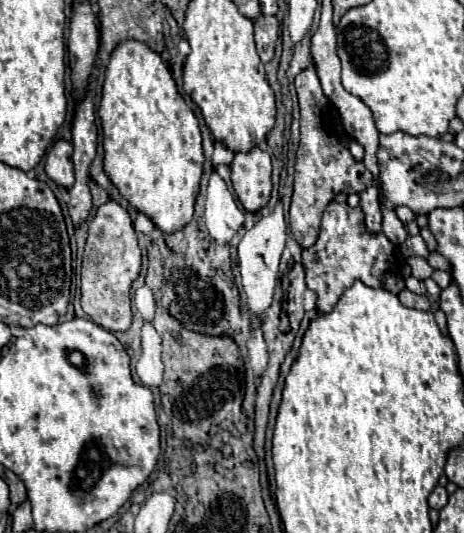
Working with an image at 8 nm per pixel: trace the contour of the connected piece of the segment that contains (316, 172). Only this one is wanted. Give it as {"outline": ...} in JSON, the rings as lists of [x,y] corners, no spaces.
{"outline":[[[315,66],[306,68],[295,77],[295,88],[300,108],[300,141],[297,150],[297,164],[295,164],[295,188],[293,188],[293,200],[291,200],[291,232],[295,240],[309,248],[315,244],[319,228],[321,228],[321,216],[325,206],[339,194],[361,194],[365,188],[373,186],[375,180],[371,172],[363,166],[363,162],[357,162],[347,148],[341,146],[337,138],[333,138],[333,118],[329,106],[329,98],[321,92],[321,82],[317,78]]]}

